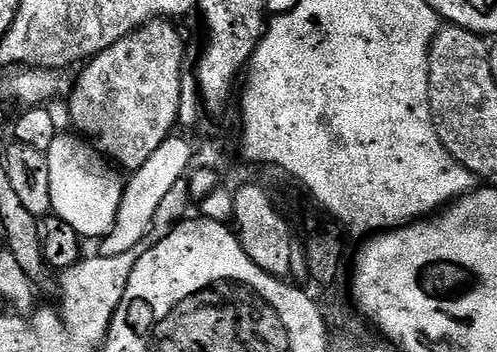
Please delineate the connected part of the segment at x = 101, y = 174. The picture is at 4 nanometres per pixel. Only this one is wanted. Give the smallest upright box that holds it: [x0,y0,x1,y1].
[46,132,126,239]

